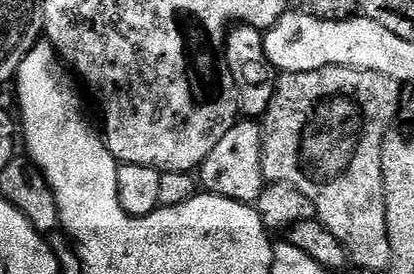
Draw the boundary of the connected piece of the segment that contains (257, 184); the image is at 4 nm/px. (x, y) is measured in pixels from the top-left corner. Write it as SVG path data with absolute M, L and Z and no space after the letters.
M251 119L236 120L231 129L225 131L221 143L209 151L205 163L197 170L197 177L206 192L244 203L258 202L261 191L265 188L262 128Z

